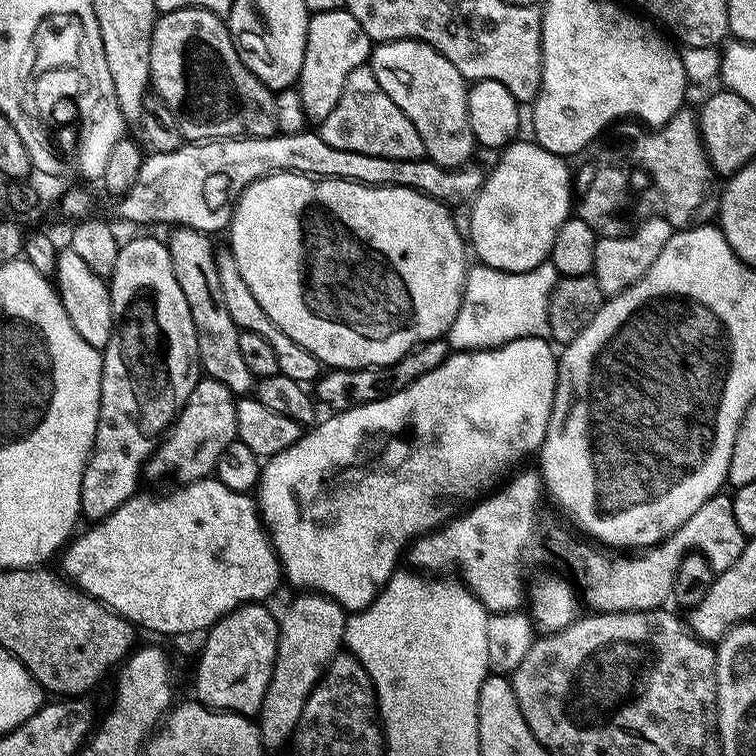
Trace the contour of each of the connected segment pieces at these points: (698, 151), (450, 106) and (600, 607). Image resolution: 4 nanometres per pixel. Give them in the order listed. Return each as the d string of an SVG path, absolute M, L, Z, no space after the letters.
M688 111L676 112L670 122L655 129L656 140L648 140L648 144L644 144L644 164L652 168L652 176L656 176L656 184L660 184L659 211L676 230L707 224L720 210L718 184L716 188L718 177L700 137L697 113Z
M389 40L380 42L372 49L370 66L378 86L390 94L394 106L414 122L414 130L424 143L427 159L440 167L463 168L473 158L472 151L478 145L470 130L468 117L468 90L464 76L421 40Z
M728 494L712 496L702 506L698 506L698 510L694 510L692 517L677 532L666 537L656 547L635 554L621 554L597 546L581 538L575 531L572 532L564 528L554 529L548 548L572 571L571 579L578 589L579 599L583 603L585 600L593 613L648 612L651 608L664 608L669 603L674 578L684 556L690 552L699 552L710 562L713 573L719 574L738 562L738 554L742 554L746 539L744 532L738 530L732 498Z

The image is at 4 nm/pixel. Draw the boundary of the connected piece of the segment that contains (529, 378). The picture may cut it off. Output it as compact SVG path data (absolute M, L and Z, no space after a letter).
M538 336L512 340L500 348L486 348L482 352L456 350L442 362L442 366L430 370L430 374L422 374L422 378L406 386L406 390L398 390L398 394L390 394L378 402L366 402L345 412L329 415L329 420L322 421L317 428L309 427L304 436L298 438L298 442L294 442L294 446L282 450L282 454L267 457L260 469L260 483L255 489L254 499L260 509L260 518L272 538L272 548L280 560L283 579L287 583L289 580L298 588L296 590L307 590L309 593L332 597L349 613L361 612L366 606L370 606L393 572L397 571L399 564L396 563L399 560L401 563L402 553L417 536L447 524L461 510L489 495L517 467L515 464L519 460L526 459L531 452L532 455L539 453L546 438L550 410L554 406L557 363L557 349L547 339Z

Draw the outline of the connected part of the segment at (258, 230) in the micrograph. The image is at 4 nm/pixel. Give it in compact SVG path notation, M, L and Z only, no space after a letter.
M273 172L270 176L254 181L240 196L240 201L232 212L232 222L226 229L226 237L232 243L229 244L230 250L234 254L234 262L238 262L242 282L250 290L250 294L258 298L258 306L262 306L270 319L283 332L290 334L290 338L294 338L298 346L310 350L310 354L314 354L314 358L318 358L321 365L329 369L369 368L398 362L398 358L402 358L418 345L441 339L454 322L458 306L462 306L464 283L470 267L470 252L466 247L465 237L462 232L460 237L456 220L451 214L453 213L446 204L406 186L374 186L359 184L353 180L303 176L300 172Z

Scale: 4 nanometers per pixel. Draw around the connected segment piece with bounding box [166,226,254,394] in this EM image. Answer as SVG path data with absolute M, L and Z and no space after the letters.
M173 227L166 243L170 250L170 266L174 266L174 278L186 294L186 306L190 306L190 318L194 318L194 330L198 338L198 354L203 375L209 380L222 382L233 394L248 394L253 391L254 377L242 359L238 346L238 334L230 310L226 310L226 297L222 294L222 282L216 266L217 249L212 248L213 237L193 228Z

